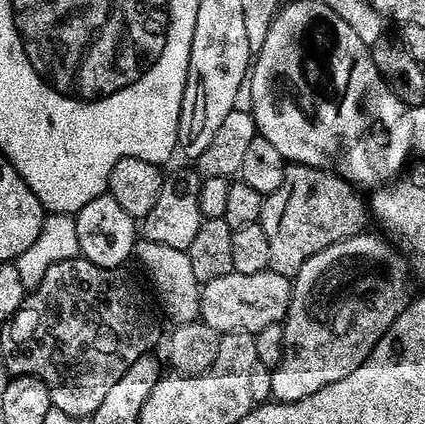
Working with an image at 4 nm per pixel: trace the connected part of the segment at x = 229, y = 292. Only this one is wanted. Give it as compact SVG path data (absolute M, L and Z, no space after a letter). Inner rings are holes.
M269 268L251 274L231 272L216 276L216 280L208 280L201 287L200 320L208 324L208 328L216 328L219 335L231 334L237 330L255 335L264 328L279 325L286 317L291 285L291 279L287 275L277 274Z

